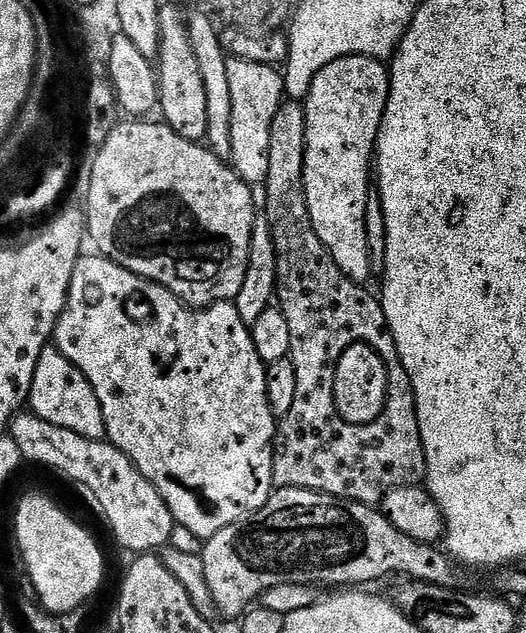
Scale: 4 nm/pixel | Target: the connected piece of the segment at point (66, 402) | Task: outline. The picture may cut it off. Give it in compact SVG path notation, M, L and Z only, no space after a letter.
M45 346L36 358L36 368L32 378L32 389L28 392L27 402L32 403L31 414L45 419L56 427L70 429L87 439L105 438L102 405L90 385L90 381L55 346Z

